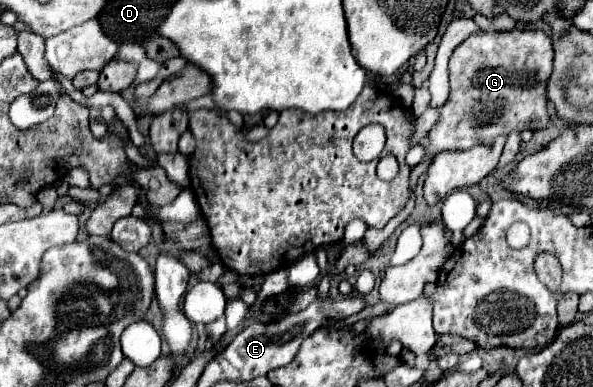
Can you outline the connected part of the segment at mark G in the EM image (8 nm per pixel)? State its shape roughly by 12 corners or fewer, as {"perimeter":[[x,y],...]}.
{"perimeter":[[479,32],[449,58],[425,154],[551,122],[553,42]]}

